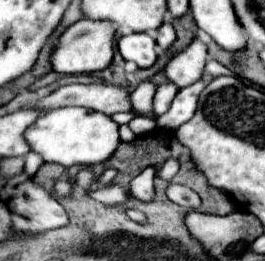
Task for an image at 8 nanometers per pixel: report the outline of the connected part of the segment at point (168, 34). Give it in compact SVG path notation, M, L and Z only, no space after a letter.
M164 21L162 27L158 27L158 31L156 31L156 43L166 51L166 49L170 49L170 45L174 41L176 41L176 31L170 21Z

